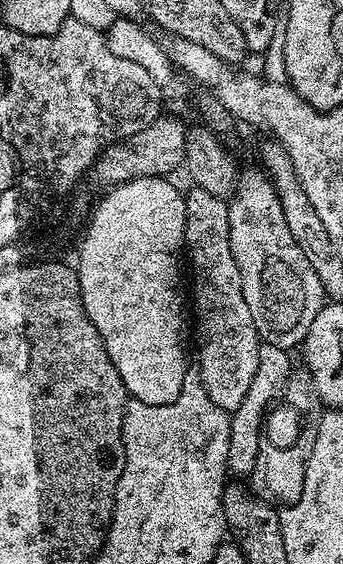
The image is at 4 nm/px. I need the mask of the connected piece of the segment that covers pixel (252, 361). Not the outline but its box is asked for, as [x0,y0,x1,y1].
[184,188,258,411]

